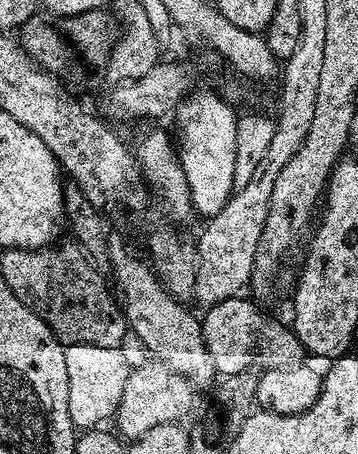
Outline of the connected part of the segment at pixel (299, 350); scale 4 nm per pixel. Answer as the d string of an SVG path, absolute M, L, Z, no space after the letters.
M245 297L227 299L221 303L216 303L213 307L207 308L202 315L202 326L204 328L204 340L206 349L216 366L217 376L233 375L243 371L255 368L256 362L261 363L261 368L269 367L289 367L295 363L301 362L305 358L306 352L303 345L298 341L295 331L291 326L280 323L268 323L268 319Z

